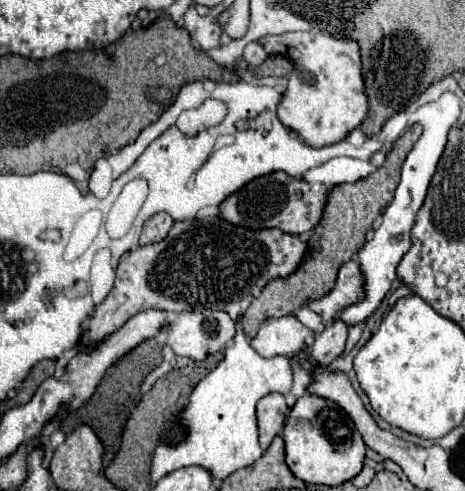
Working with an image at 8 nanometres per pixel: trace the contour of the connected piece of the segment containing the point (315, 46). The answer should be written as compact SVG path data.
M294 31L284 35L270 35L264 37L264 51L268 55L276 55L276 51L288 51L288 57L294 61L294 71L290 73L290 83L282 101L278 105L278 119L292 131L296 131L304 143L310 147L326 147L332 143L342 141L352 129L356 129L362 119L366 117L368 105L364 95L364 81L362 81L362 63L360 63L360 47L352 39L336 39L328 33L308 33L308 31Z

